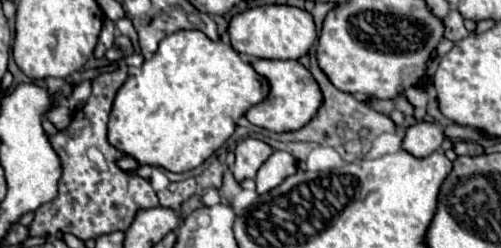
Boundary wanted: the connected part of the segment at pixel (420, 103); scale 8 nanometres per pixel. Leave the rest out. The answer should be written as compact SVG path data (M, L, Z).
M411 87L411 89L407 89L403 95L405 95L405 99L415 107L415 113L417 113L416 121L422 121L425 113L427 113L427 99L429 99L427 91L421 91L421 89L417 89L417 87Z

